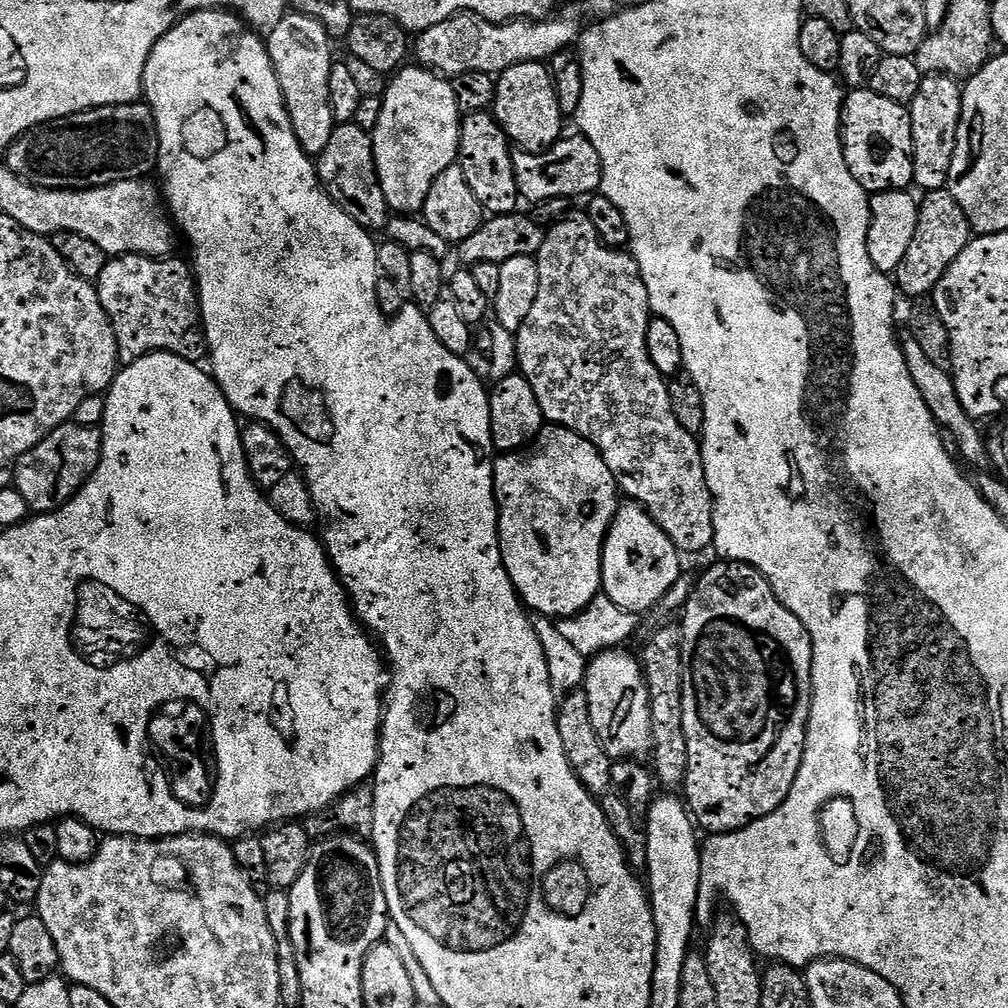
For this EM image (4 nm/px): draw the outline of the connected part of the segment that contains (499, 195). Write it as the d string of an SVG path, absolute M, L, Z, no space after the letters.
M491 111L470 112L461 119L458 167L462 174L466 174L466 182L470 182L470 190L474 190L474 198L478 198L485 213L505 216L507 212L517 211L518 193L512 165L513 151L508 135Z

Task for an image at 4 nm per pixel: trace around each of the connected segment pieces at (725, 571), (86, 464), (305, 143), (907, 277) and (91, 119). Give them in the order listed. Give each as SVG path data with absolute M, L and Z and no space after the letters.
M716 562L704 573L700 580L695 581L692 589L692 597L682 613L682 631L684 642L682 654L684 655L684 693L682 694L682 726L686 730L686 750L688 751L688 769L682 789L686 807L695 823L708 834L722 832L737 832L739 828L745 828L753 824L755 820L766 818L790 794L790 786L794 786L794 778L798 778L798 770L802 766L804 747L808 737L808 719L812 709L812 639L802 626L802 622L774 594L770 582L758 569L749 564L735 562Z
M73 422L58 426L49 436L42 438L34 450L26 450L22 458L14 465L14 487L22 498L26 498L29 509L33 513L57 512L66 502L70 502L76 496L76 491L82 487L94 474L94 470L100 461L102 450L102 432L99 427L78 425Z
M289 11L282 22L278 22L278 26L267 33L266 43L278 86L284 95L284 105L294 126L294 134L307 156L319 158L337 126L330 110L330 70L334 57L329 34L313 16Z
M948 191L923 193L919 201L918 230L914 230L914 239L906 249L902 262L898 262L894 273L894 283L901 293L911 298L924 298L935 292L940 279L950 270L954 258L966 250L968 241L974 233L968 224L966 214Z
M144 102L134 104L111 104L110 106L102 106L101 108L90 108L87 112L75 112L72 116L63 116L57 120L40 124L37 128L31 128L26 134L19 136L6 153L8 169L14 174L21 176L21 178L28 181L29 184L36 185L37 188L101 188L102 186L110 186L114 182L122 182L123 180L148 178L157 171L159 162L160 143L158 142L158 130L156 129L152 109Z

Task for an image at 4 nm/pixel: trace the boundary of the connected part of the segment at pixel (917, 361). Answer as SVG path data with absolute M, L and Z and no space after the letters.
M911 334L903 337L902 347L906 370L910 370L910 378L914 378L914 386L918 386L918 394L922 394L922 402L926 402L926 410L930 410L933 420L947 433L950 440L950 435L952 435L953 441L951 440L951 443L954 448L954 443L956 443L957 449L955 448L955 451L958 453L959 459L969 469L971 469L970 467L977 468L975 470L977 473L987 473L992 468L992 459L988 453L988 441L985 433L980 433L980 428L976 425L979 423L962 406L952 381L951 371L942 366L934 366L934 362L930 362L930 358L922 351L922 346L918 346L918 342L914 342Z

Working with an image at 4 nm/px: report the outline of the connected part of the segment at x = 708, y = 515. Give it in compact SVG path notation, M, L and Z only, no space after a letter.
M569 211L563 220L557 220L545 231L542 246L535 254L538 266L538 298L534 298L534 306L530 310L526 322L515 332L517 344L517 364L519 375L530 382L534 395L538 397L538 406L542 406L542 414L549 425L568 428L582 438L586 438L602 454L606 466L610 466L610 474L614 474L616 487L629 501L641 504L648 513L662 526L662 530L679 548L681 553L704 552L713 547L714 514L712 513L712 495L706 482L704 456L700 453L700 440L692 436L682 426L678 426L678 418L674 418L674 410L670 406L668 380L656 369L654 362L650 362L650 354L646 350L646 330L650 319L646 282L640 273L638 262L624 250L617 250L603 244L598 238L598 230L590 222L587 211Z

